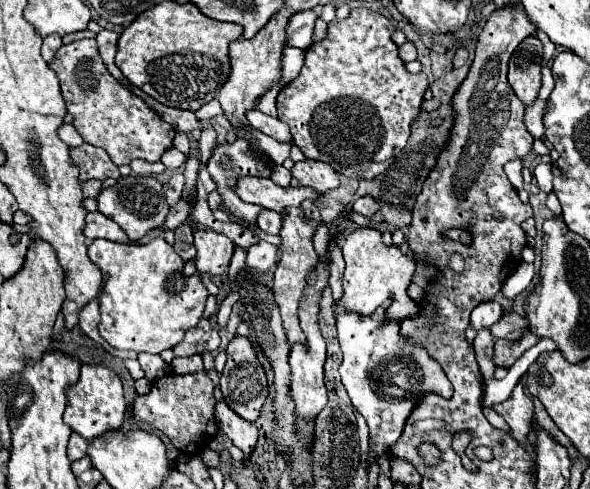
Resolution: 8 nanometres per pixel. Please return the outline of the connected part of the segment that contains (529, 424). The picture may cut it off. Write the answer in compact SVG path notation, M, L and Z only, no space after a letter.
M521 381L511 391L511 397L507 401L495 403L493 409L509 423L513 439L517 439L521 445L535 451L535 415L533 415L533 403L527 397Z

